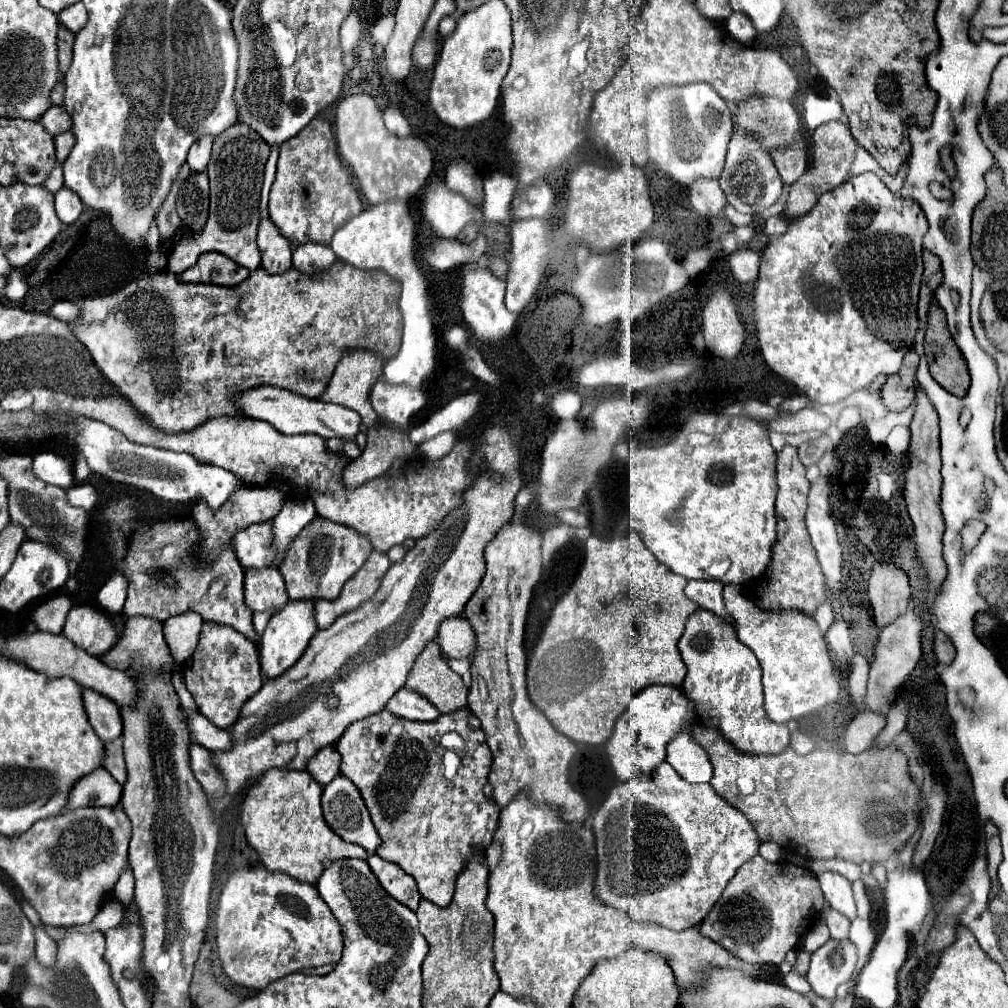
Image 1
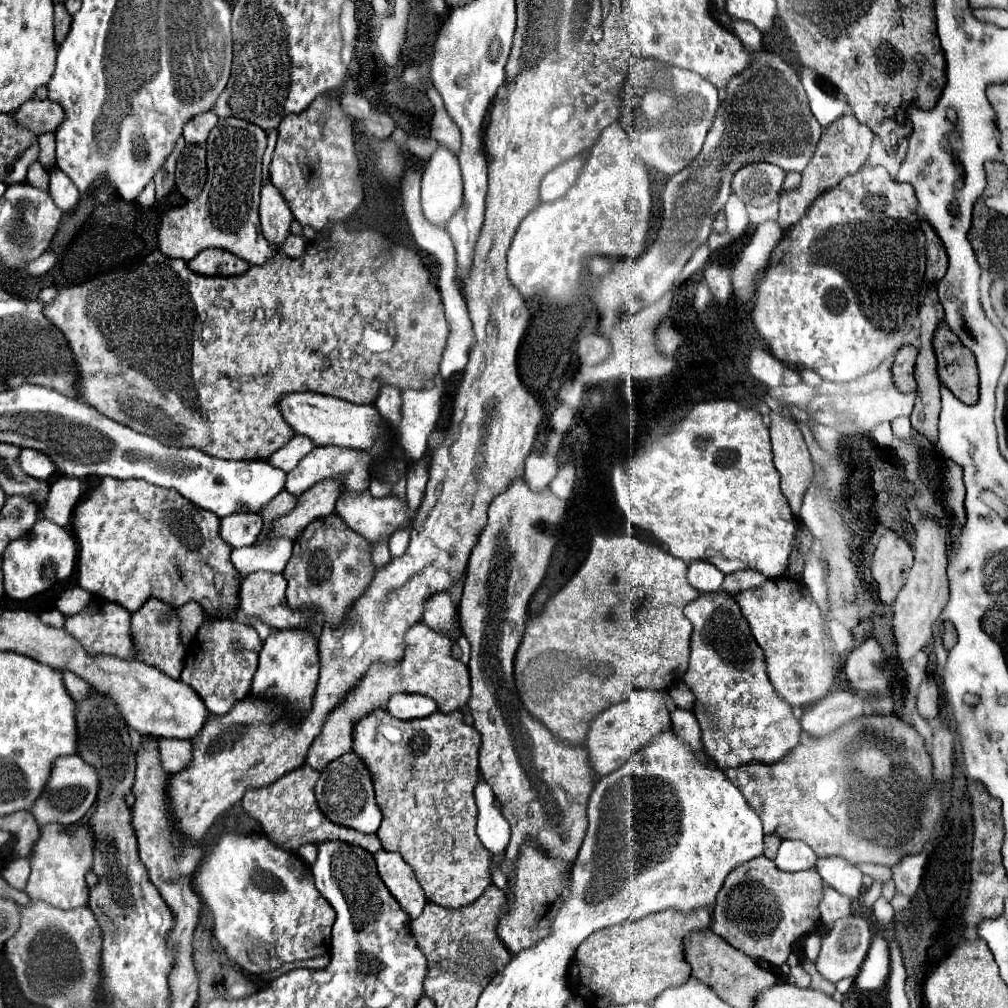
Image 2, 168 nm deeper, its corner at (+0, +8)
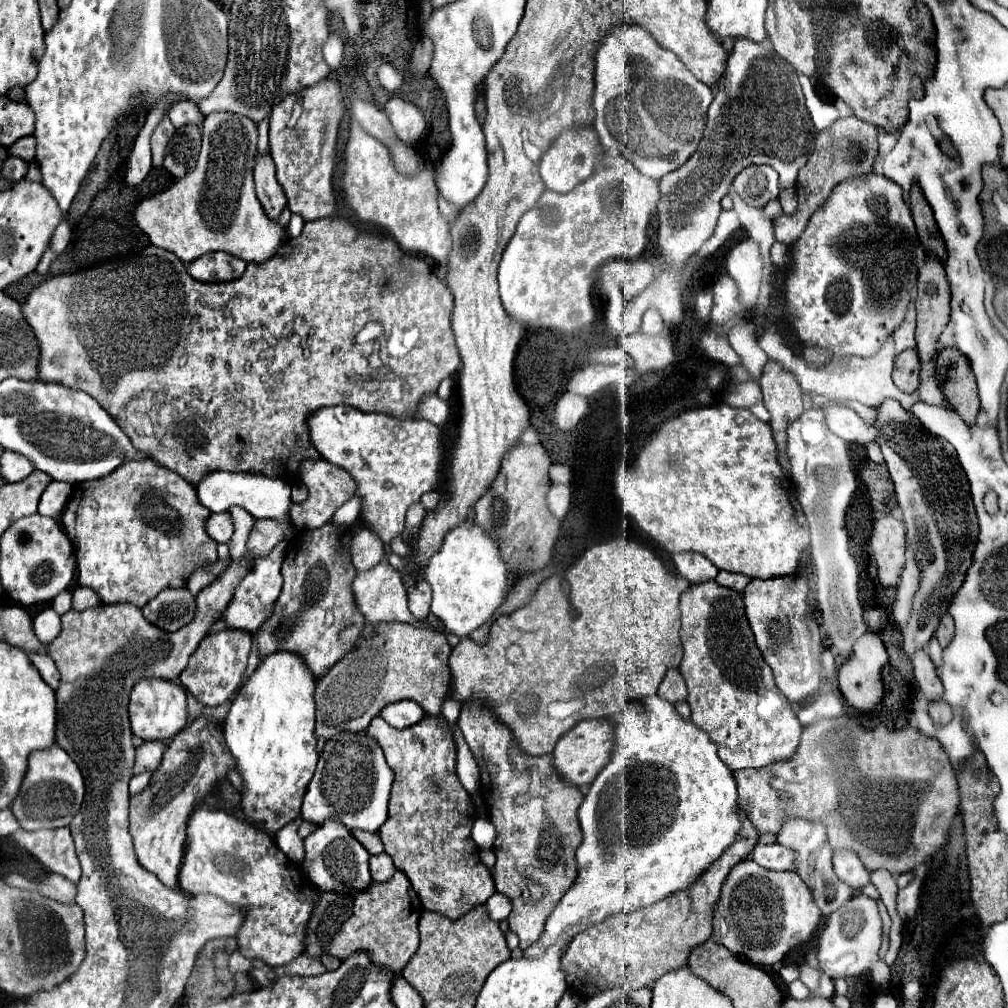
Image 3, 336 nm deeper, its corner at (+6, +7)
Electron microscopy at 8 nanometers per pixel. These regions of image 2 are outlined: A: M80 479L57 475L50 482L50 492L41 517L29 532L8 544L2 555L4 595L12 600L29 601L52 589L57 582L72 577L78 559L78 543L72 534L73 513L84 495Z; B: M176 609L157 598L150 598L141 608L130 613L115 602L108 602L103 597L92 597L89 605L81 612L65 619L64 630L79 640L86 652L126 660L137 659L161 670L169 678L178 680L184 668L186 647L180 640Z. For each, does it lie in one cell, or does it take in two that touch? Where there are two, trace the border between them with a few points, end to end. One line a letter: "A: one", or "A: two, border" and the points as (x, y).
A: two, border (41, 517), (47, 517), (61, 526), (68, 527)
B: two, border (131, 613), (129, 616), (129, 632), (134, 658)

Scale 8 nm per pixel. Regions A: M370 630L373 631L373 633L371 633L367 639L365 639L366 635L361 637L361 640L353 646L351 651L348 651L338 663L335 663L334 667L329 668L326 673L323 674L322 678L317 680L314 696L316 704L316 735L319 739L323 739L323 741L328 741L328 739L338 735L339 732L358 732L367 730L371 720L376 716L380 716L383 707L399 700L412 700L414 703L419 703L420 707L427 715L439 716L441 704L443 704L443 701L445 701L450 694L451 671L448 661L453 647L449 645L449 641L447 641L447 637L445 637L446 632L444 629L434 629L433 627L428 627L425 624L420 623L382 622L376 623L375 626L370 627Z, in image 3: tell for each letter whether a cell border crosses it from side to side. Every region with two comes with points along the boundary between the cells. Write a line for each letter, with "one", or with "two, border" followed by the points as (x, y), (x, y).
A: one

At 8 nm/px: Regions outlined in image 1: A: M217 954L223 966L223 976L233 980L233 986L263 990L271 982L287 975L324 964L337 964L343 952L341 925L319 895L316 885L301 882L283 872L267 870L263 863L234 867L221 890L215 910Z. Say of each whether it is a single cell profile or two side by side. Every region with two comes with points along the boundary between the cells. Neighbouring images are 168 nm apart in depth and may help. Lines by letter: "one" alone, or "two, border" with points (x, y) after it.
A: one

